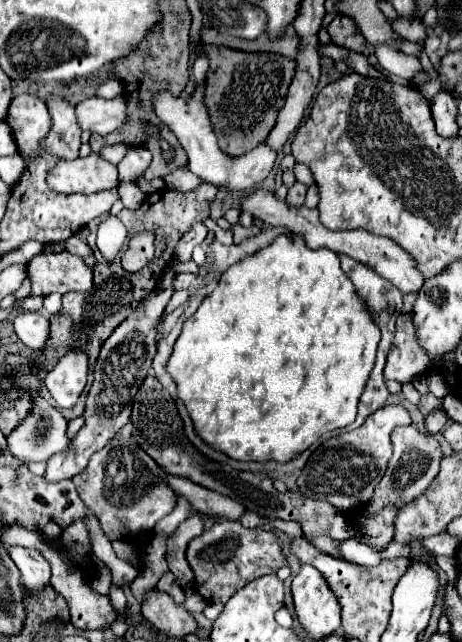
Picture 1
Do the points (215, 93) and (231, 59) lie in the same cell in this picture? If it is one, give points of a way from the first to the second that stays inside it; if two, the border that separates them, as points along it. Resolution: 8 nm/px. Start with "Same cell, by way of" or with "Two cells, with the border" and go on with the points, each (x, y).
Same cell, by way of (228, 76)

